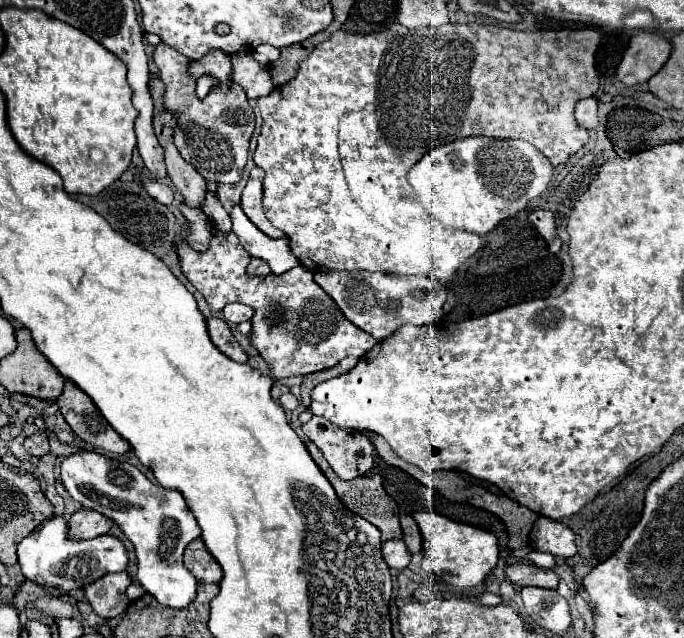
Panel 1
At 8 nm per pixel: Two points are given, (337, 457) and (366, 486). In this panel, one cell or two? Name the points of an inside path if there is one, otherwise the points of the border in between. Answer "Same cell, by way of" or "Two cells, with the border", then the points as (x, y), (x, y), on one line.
Two cells, with the border (310, 442), (318, 447), (324, 459), (330, 464), (330, 467), (340, 479), (350, 480), (366, 474)

